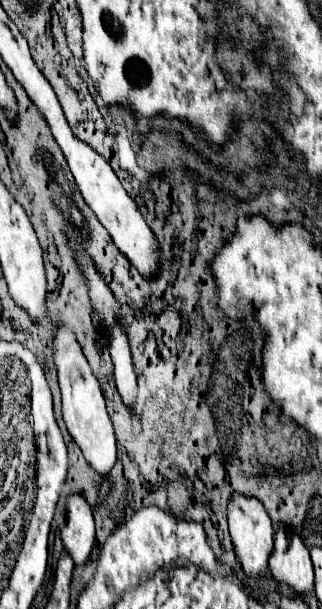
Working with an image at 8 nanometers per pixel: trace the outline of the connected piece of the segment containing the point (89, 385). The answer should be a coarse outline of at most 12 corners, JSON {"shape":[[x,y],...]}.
{"shape":[[54,331],[62,417],[86,461],[116,465],[116,437],[74,337]]}

